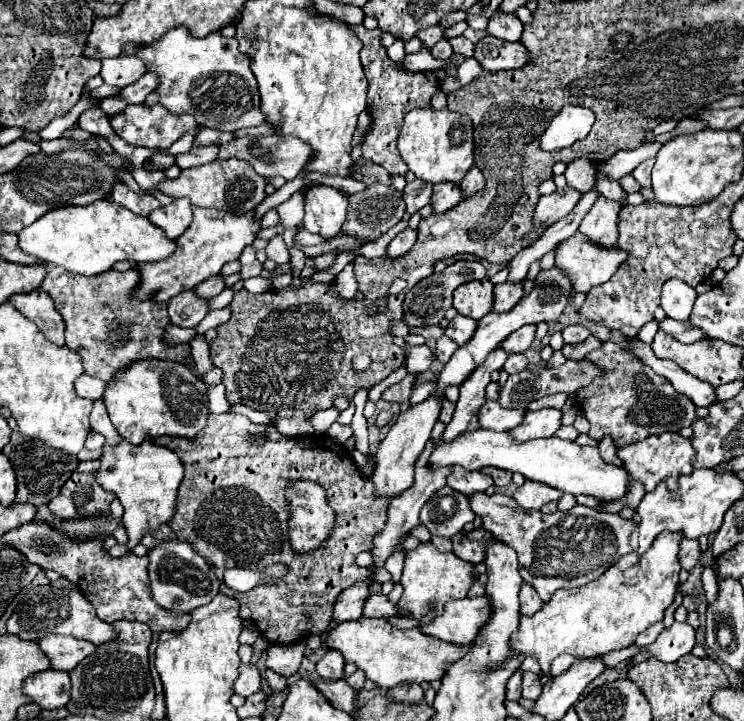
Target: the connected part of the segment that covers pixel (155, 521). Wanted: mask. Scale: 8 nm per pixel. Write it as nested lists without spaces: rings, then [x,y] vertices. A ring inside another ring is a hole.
[[[121,438],[119,444],[103,446],[103,454],[99,456],[101,468],[95,472],[97,482],[113,492],[123,508],[123,526],[127,528],[128,553],[130,553],[141,540],[141,536],[159,524],[171,520],[175,512],[175,496],[177,488],[183,480],[183,464],[175,452],[165,446],[157,446],[153,440],[143,440],[141,444],[131,444],[129,440]]]

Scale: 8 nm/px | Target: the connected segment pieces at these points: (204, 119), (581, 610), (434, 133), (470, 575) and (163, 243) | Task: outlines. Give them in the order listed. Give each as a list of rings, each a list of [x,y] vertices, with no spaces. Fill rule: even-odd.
[[[177,26],[151,44],[123,44],[121,56],[135,56],[145,62],[147,72],[157,76],[159,84],[153,92],[159,94],[159,104],[175,116],[189,114],[199,126],[227,132],[265,122],[259,112],[257,80],[249,68],[251,60],[239,52],[235,38],[225,38],[219,32],[195,38],[189,28]]]
[[[661,532],[651,548],[637,560],[637,576],[633,582],[627,582],[631,578],[621,572],[615,574],[615,568],[609,568],[591,584],[557,590],[539,612],[533,616],[519,616],[519,630],[509,640],[511,650],[525,658],[537,658],[541,672],[549,674],[551,662],[561,654],[593,658],[631,646],[637,634],[663,620],[663,612],[673,604],[681,570],[677,560],[679,542],[679,532]]]
[[[411,110],[405,114],[403,124],[399,128],[397,148],[401,152],[403,162],[409,170],[431,184],[453,182],[459,184],[469,168],[473,166],[473,126],[467,114],[451,112],[451,110]]]
[[[425,542],[419,548],[405,552],[405,568],[401,576],[403,596],[397,606],[403,608],[409,618],[419,620],[417,628],[423,628],[443,614],[443,606],[449,600],[465,598],[477,576],[479,574],[471,562],[457,558],[453,552],[439,552],[431,542]]]
[[[95,200],[87,206],[63,206],[53,208],[47,214],[43,214],[37,222],[23,228],[19,234],[19,248],[37,260],[53,266],[63,266],[67,272],[83,274],[83,276],[97,276],[101,272],[107,272],[113,268],[119,260],[131,260],[131,262],[155,262],[167,258],[175,250],[175,242],[167,240],[163,236],[163,230],[151,224],[145,216],[135,216],[131,210],[115,204],[113,200]]]

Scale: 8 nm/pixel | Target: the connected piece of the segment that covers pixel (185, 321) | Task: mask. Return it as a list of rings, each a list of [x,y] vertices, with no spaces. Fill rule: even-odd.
[[[191,290],[177,294],[167,302],[171,324],[179,328],[195,328],[207,314],[207,302],[193,296]]]

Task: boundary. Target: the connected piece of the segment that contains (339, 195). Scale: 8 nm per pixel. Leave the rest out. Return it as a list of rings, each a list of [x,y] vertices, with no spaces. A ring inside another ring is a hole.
[[[315,184],[309,188],[305,198],[303,228],[323,236],[325,240],[341,236],[347,216],[347,196],[337,188]]]

